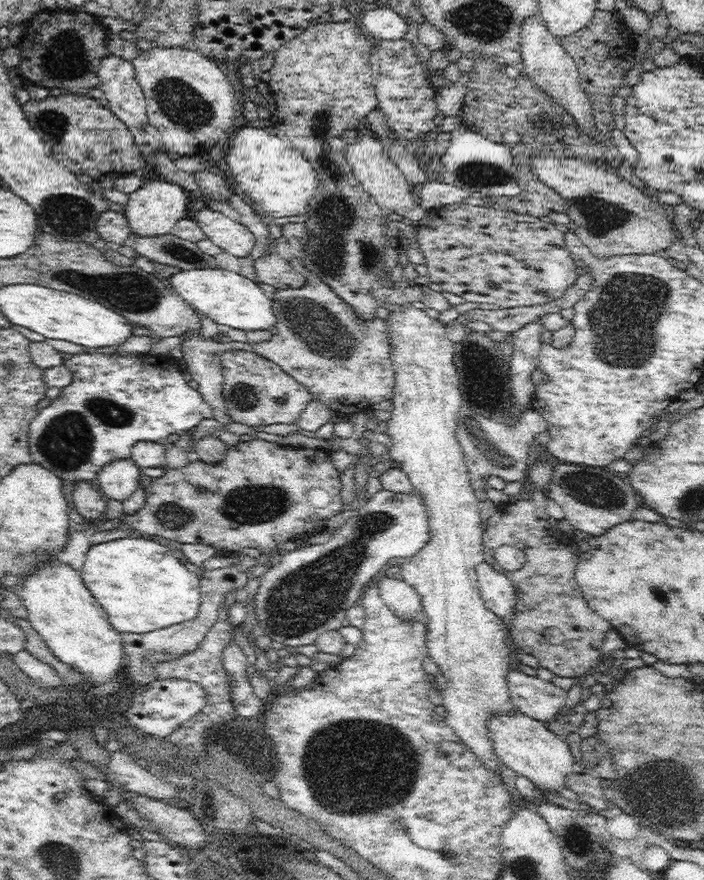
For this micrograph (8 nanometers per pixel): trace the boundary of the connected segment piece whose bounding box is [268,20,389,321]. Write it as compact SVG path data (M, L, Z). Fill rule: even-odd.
M352 20L312 24L273 52L274 64L269 70L271 80L268 83L277 106L275 135L284 144L299 149L317 173L318 189L306 208L308 220L305 225L310 236L299 256L308 271L328 284L364 321L371 321L379 307L380 301L370 295L370 289L384 276L384 251L389 245L389 237L387 227L384 227L386 215L361 189L346 161L348 145L342 141L341 133L344 130L362 129L366 116L377 108L378 100L369 65L372 43L363 28L359 28Z

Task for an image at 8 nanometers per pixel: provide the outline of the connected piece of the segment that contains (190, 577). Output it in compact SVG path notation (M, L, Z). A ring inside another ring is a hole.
M135 535L92 545L86 553L86 560L80 571L84 585L108 612L110 624L119 633L144 634L172 624L184 623L196 618L198 614L201 604L199 590L201 578L190 572L180 558L172 554L170 548L150 539Z

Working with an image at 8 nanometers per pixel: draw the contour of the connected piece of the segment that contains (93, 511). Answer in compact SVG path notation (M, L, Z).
M96 480L74 483L73 504L85 521L103 519L106 510L107 499L100 493L94 481Z

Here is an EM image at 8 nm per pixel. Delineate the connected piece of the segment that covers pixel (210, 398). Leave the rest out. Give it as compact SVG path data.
M188 330L184 332L185 338L180 342L180 347L183 352L183 359L187 364L187 370L192 375L192 378L198 383L198 392L202 394L202 398L212 407L213 418L228 425L230 415L226 413L226 403L224 403L223 391L223 372L221 371L222 363L221 356L224 350L230 348L222 348L224 344L218 344L211 338L206 339L200 335L199 330Z

